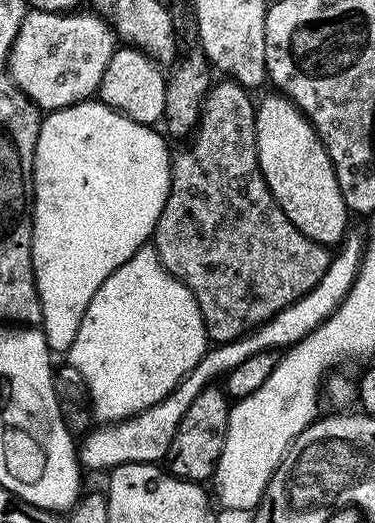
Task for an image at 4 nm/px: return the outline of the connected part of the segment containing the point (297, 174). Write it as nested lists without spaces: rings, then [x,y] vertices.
[[[278,91],[258,102],[255,111],[255,146],[259,170],[273,195],[273,199],[285,211],[287,218],[309,239],[318,245],[335,247],[343,241],[349,232],[349,214],[345,207],[345,199],[341,199],[341,187],[337,187],[337,175],[317,131],[311,126],[311,120],[294,105],[288,97]]]

